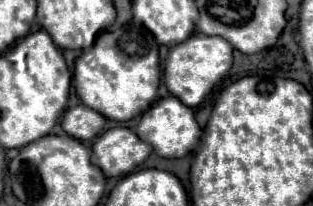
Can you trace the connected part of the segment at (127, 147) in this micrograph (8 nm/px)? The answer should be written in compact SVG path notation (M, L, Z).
M114 127L98 135L92 145L92 163L102 169L106 177L132 173L146 161L152 147L136 137L128 127Z

